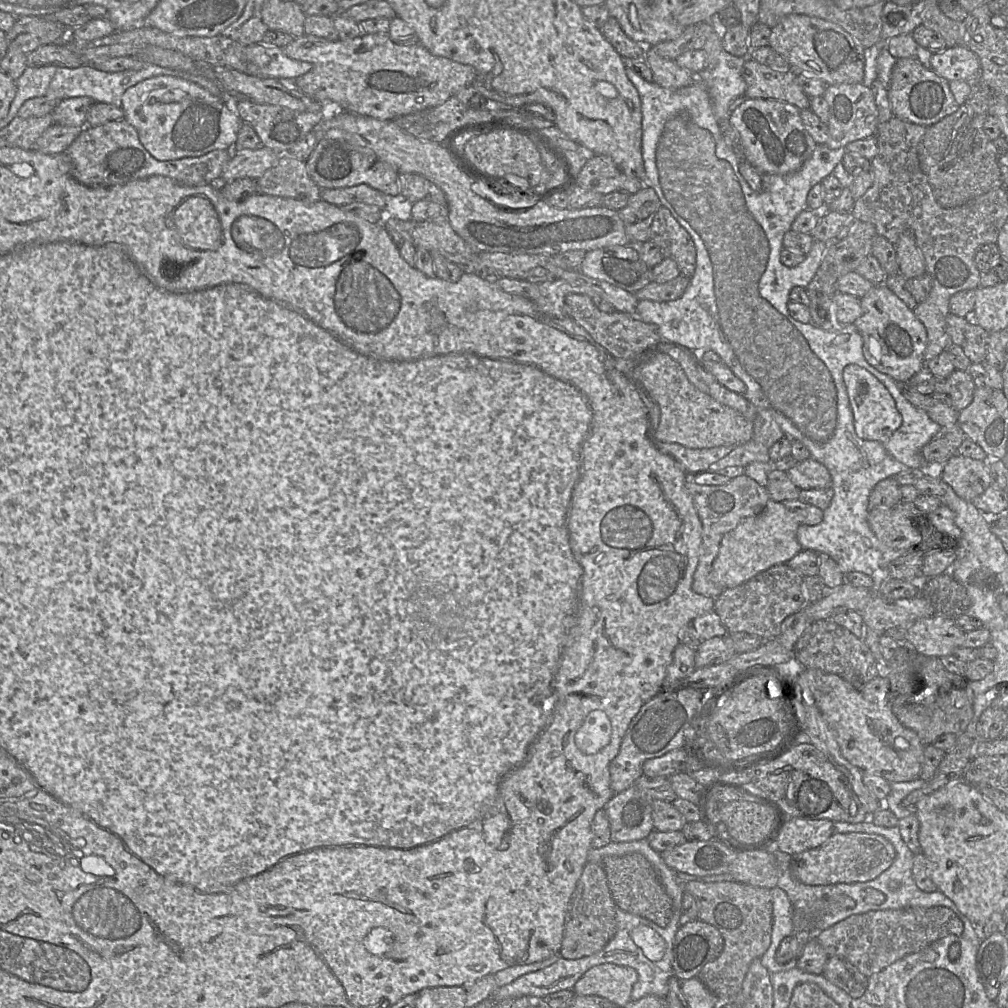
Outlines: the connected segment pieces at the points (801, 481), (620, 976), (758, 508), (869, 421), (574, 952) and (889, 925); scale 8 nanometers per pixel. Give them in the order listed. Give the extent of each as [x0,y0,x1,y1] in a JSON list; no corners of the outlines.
[[786,458,832,490],[573,964,638,1007],[686,475,770,599],[843,364,902,443],[560,863,617,960],[814,906,963,978]]

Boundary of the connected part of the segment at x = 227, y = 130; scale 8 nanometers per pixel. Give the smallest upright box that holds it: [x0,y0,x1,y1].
[122,75,243,161]

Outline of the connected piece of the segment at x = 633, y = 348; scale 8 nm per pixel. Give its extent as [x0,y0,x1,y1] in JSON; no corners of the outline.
[565,293,661,359]

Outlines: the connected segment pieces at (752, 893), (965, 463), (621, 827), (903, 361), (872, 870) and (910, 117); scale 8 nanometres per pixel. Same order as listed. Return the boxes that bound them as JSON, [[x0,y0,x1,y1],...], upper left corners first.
[[682,881,773,998],[937,454,991,501],[603,785,654,842],[853,284,925,382],[790,833,896,886],[888,57,960,127]]

